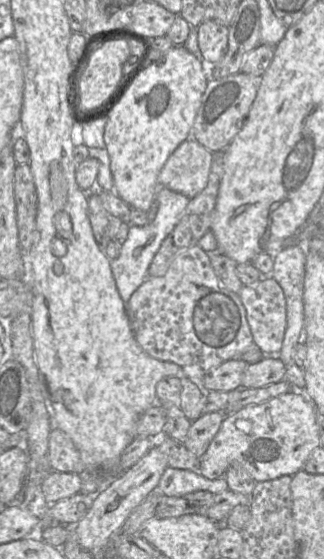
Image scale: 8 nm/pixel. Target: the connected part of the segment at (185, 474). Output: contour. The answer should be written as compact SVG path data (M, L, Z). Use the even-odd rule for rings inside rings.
M167 467L153 491L168 497L183 497L199 490L218 494L229 489L225 476L210 480L191 470Z

